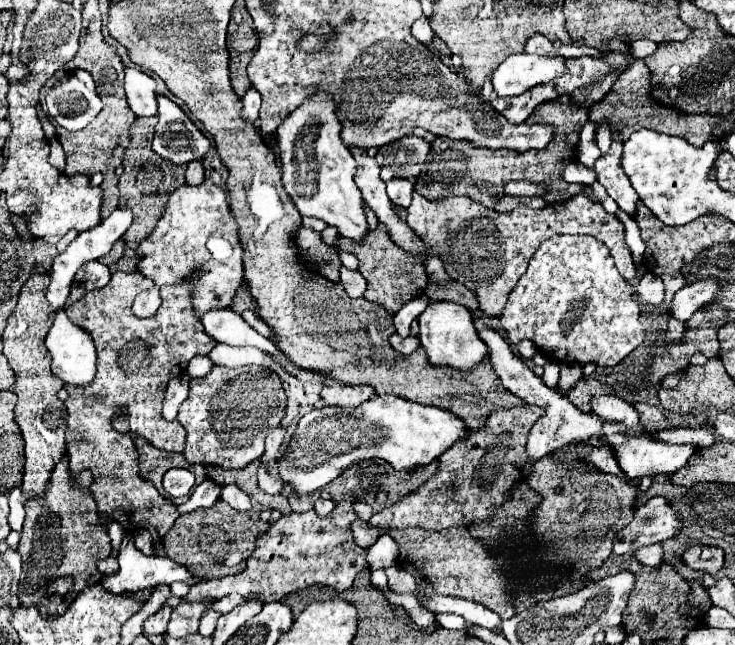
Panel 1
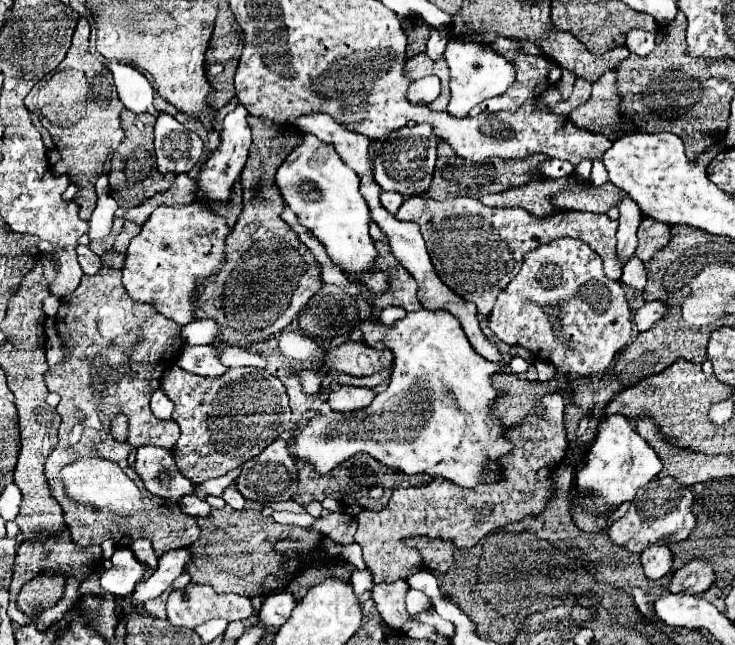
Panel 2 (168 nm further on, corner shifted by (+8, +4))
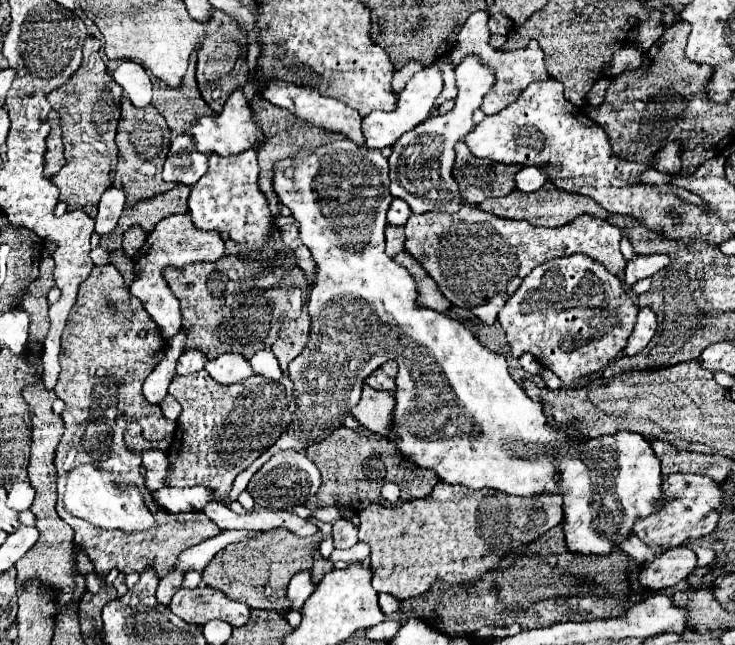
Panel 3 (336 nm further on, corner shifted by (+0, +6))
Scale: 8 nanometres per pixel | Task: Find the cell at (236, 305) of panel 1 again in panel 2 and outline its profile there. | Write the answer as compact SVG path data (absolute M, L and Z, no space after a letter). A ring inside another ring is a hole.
M249 116L249 126L253 132L253 144L249 148L249 158L243 168L241 180L243 180L243 212L233 228L233 232L227 236L227 248L225 248L225 264L223 268L203 280L199 288L197 318L213 318L221 324L221 336L217 342L229 342L233 346L247 346L249 342L263 342L269 340L271 334L285 330L299 314L299 310L309 302L311 296L315 296L321 290L321 278L319 278L319 262L315 262L315 256L307 246L297 238L297 234L291 230L291 226L281 218L281 212L285 210L285 202L279 194L279 188L275 186L275 172L283 164L285 156L293 146L299 144L301 134L295 124L273 124L265 118ZM247 180L259 180L261 182L261 198L255 198L253 186L247 186Z

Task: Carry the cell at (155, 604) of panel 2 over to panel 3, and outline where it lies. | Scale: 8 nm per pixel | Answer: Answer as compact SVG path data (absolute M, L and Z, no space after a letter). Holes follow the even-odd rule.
M171 572L165 578L161 578L157 586L157 600L167 606L171 602L171 596L177 592L177 588L181 588L181 580L183 580L181 572Z

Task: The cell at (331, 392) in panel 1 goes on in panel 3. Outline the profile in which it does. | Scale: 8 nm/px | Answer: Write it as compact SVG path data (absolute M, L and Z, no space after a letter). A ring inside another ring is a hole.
M369 384L363 386L363 394L359 404L353 408L353 416L359 420L361 426L375 432L377 436L393 440L393 408L395 396L389 392L377 392Z

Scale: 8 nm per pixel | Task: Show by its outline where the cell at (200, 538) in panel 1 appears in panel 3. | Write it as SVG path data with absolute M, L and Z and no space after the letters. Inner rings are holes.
M285 528L263 532L259 538L251 538L221 550L203 570L203 582L215 590L221 590L231 600L247 604L249 608L277 610L283 614L291 608L291 604L287 604L287 584L291 576L313 566L313 548L321 540L321 532L307 538L299 538Z

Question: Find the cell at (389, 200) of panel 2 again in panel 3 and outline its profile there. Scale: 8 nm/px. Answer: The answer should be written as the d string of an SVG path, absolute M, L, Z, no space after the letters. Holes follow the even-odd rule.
M395 198L395 200L391 202L389 212L387 212L387 220L389 220L389 224L391 224L391 226L403 226L403 224L407 222L409 216L411 216L411 208L409 208L403 200Z

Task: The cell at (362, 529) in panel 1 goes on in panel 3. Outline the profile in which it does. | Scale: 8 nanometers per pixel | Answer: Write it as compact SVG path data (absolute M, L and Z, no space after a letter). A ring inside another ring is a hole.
M339 520L333 524L333 544L335 548L351 548L357 544L357 528L349 520Z

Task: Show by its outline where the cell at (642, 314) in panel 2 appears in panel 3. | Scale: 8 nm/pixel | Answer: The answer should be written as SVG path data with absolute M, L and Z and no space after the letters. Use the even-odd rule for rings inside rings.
M641 308L639 316L637 316L635 330L629 336L627 346L623 348L623 356L635 356L635 354L639 354L649 344L649 340L655 334L655 330L657 330L657 320L655 320L653 310L651 308Z

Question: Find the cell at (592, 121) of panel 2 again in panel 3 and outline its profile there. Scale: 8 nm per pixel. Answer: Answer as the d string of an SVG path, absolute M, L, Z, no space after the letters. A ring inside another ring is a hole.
M601 78L599 82L595 82L595 86L589 90L587 94L587 102L591 106L601 106L603 100L605 100L605 92L609 88L609 78Z

